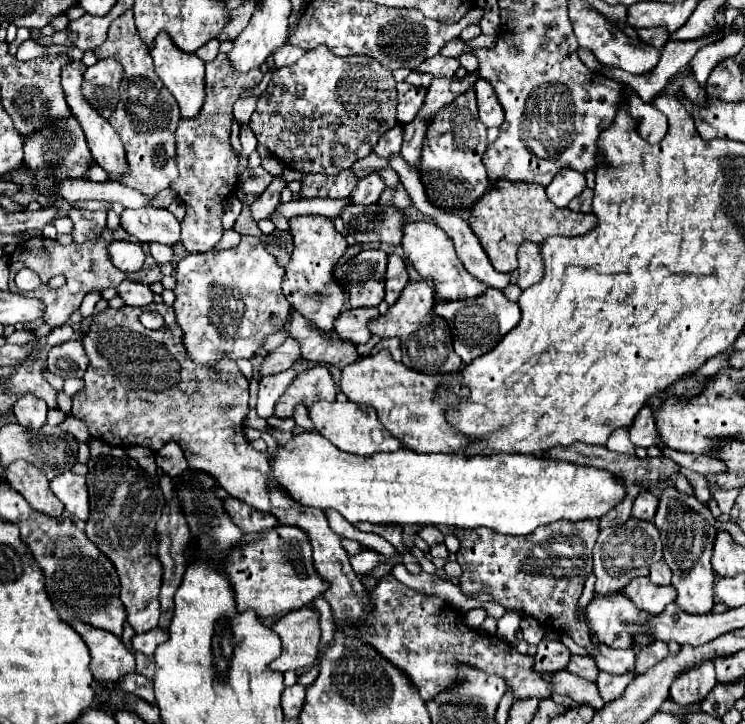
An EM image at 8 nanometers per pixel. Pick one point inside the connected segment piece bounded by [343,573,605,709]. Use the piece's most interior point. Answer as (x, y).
(424, 636)

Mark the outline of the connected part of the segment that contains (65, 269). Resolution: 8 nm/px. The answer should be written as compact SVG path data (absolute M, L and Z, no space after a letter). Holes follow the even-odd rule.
M105 227L105 231L101 233L101 241L99 237L95 237L95 241L85 241L83 245L79 243L71 243L71 245L61 245L59 241L53 241L53 239L47 239L47 237L31 237L31 239L25 239L17 245L17 249L11 253L9 257L9 283L15 283L15 275L17 271L21 271L21 267L27 267L31 271L35 271L43 285L37 287L31 295L33 297L39 297L41 301L45 301L47 309L45 309L45 323L51 325L51 327L59 327L63 323L69 321L69 317L79 309L83 297L91 291L103 291L107 287L117 287L121 277L111 261L109 261L109 255L107 255L107 247L105 247L105 241L109 239L125 239L127 235L123 235L123 229L119 227L115 233L111 233L111 229ZM55 275L63 275L67 281L63 287L59 289L49 289L45 283L47 279L55 277Z

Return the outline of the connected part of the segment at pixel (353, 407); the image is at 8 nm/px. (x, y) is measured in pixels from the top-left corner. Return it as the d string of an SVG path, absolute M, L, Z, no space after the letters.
M321 401L321 403L315 403L309 407L309 415L315 423L315 429L341 451L355 453L355 455L371 455L377 451L395 451L395 449L403 447L397 437L391 437L391 433L387 433L387 429L383 429L383 425L377 419L375 409L371 409L369 405L357 405L351 401L349 403Z

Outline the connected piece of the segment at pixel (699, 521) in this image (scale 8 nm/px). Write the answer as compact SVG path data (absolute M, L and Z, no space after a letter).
M671 485L663 489L653 523L661 531L663 559L673 571L671 585L677 589L675 605L679 605L679 609L683 609L685 613L693 613L693 615L709 613L715 603L715 597L713 597L715 573L711 569L711 553L713 553L715 533L717 533L715 521L717 519L709 511L709 507L701 503L697 497L681 493Z

